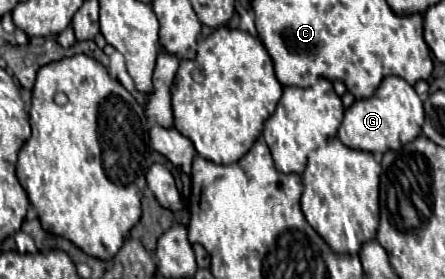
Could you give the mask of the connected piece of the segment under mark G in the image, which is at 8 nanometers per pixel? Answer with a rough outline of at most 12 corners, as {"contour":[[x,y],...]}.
{"contour":[[386,76],[346,110],[338,140],[380,156],[422,132],[414,88]]}

